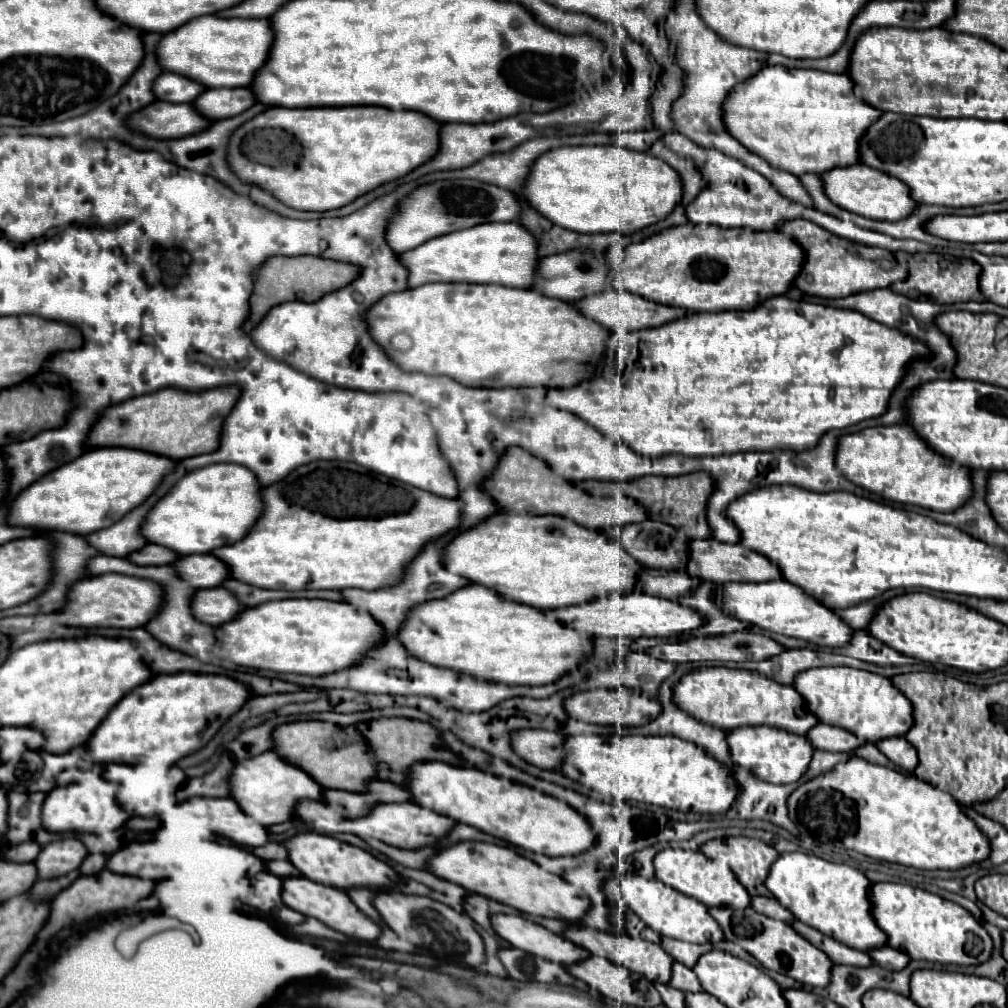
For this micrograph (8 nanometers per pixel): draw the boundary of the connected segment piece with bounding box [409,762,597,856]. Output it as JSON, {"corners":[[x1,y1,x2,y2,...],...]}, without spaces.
{"corners":[[423,762,411,768,409,790,419,806,451,816,461,824,469,824,481,832,537,854,577,856,589,850,597,840,587,818,569,808,565,802,559,802,557,798,551,798,549,794,533,790,525,784,497,778,477,768,459,768,443,762]]}

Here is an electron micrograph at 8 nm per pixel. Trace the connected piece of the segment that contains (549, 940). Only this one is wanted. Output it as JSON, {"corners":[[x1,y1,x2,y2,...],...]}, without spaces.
{"corners":[[497,914,491,918,495,932,513,944,519,950,525,950,533,956,545,958,549,962,557,962,561,966,571,966,575,962,581,962,589,958,591,954,569,942,567,938,543,928,541,924,535,924,523,916,517,914]]}

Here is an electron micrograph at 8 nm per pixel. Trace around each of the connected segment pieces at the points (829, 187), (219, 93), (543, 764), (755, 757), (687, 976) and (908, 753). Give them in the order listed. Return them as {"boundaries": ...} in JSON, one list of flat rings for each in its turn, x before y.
{"boundaries":[[[847,166,847,168,835,168,825,174,821,174,825,182,827,196,841,208,855,212,859,216,871,218,871,220,885,220,885,222,899,222,915,212,919,206,909,198,909,190,905,190,905,184,899,178,889,178,889,174,881,174,881,170,873,170,871,166]],[[213,88,205,90,201,98,197,98,193,104,203,116,211,120,221,120,241,114,245,108,251,108,255,102,253,102,253,92,249,88]],[[517,730,517,734,511,734,511,742,521,758,545,770,557,770,565,758,563,734,549,730]],[[753,726,753,728,737,728,727,736,731,758,735,766,749,768,757,778,773,784,793,784,803,778,813,758,815,748,811,746,807,736,789,734,785,730,777,730,771,726]],[[675,962,673,964,673,978,671,978,671,986,683,992,703,992,701,984,697,982,697,974,693,974,691,968]],[[901,736,901,738,885,738,885,740,879,740,875,746,877,746,883,754,887,754,887,758,889,758,893,764,901,766,903,770,913,772,913,770,917,768,917,762,919,762,917,750,915,750,903,736]]]}

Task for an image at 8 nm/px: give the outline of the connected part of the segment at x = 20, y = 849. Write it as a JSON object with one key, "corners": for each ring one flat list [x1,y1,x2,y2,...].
{"corners":[[21,842,21,846,11,846,3,858,11,862,33,862,39,852,41,846,37,846,37,842]]}

